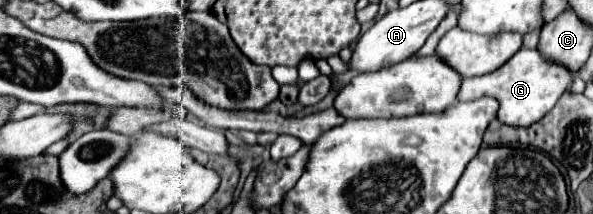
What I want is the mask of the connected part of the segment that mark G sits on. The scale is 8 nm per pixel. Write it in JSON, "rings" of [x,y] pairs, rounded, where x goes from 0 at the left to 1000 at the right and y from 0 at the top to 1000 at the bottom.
{"rings":[[[875,229],[838,332],[811,350],[811,360],[781,369],[781,407],[774,416],[771,472],[801,472],[808,453],[831,453],[841,472],[838,556],[845,575],[865,584],[865,593],[889,593],[889,584],[916,556],[916,537],[922,537],[922,519],[929,519],[936,500],[939,463],[963,397],[963,369],[966,360],[953,313],[916,276],[906,248],[906,229]]]}

